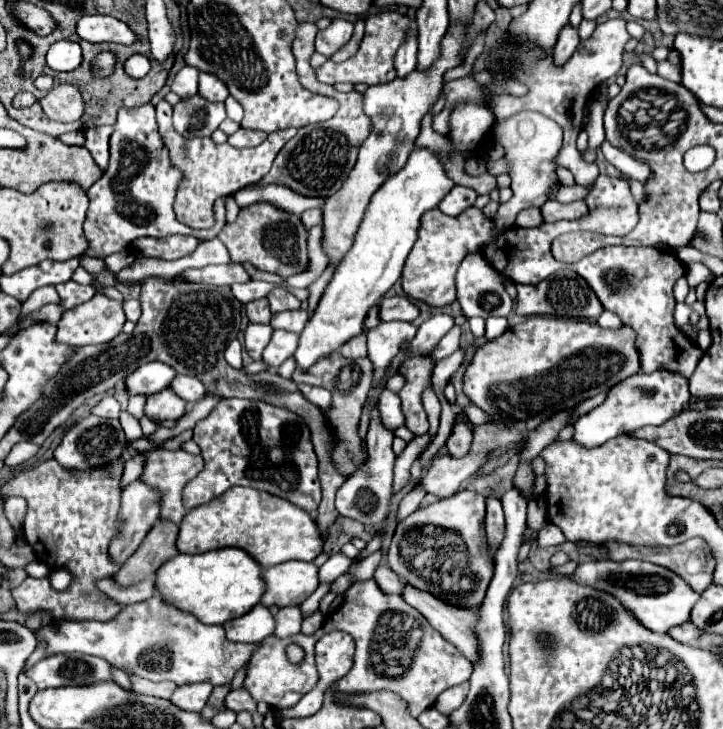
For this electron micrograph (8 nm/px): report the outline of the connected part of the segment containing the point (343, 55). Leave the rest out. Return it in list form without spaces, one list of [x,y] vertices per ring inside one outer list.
[[[357,19],[357,21],[355,21],[355,33],[353,33],[353,37],[349,39],[349,43],[345,43],[345,45],[331,57],[331,61],[341,63],[341,61],[345,61],[345,59],[349,59],[351,55],[357,53],[359,43],[361,43],[361,39],[363,39],[363,27],[365,27],[365,21],[363,21],[363,19]]]

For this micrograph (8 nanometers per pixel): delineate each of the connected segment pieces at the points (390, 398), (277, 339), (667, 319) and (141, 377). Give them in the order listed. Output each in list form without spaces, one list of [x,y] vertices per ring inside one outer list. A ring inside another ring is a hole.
[[[385,389],[381,395],[379,395],[379,417],[381,417],[381,423],[387,431],[395,433],[399,427],[405,425],[405,415],[401,411],[401,399],[397,397],[397,393]]]
[[[275,329],[269,345],[263,351],[263,361],[269,367],[279,367],[287,357],[291,357],[295,353],[297,341],[299,341],[299,335],[297,333]]]
[[[607,247],[569,267],[591,285],[607,311],[617,313],[621,323],[635,331],[635,347],[643,373],[669,371],[685,379],[693,375],[703,351],[673,321],[673,285],[685,275],[685,263],[673,251],[659,251],[655,247]]]
[[[147,363],[125,377],[127,395],[153,395],[169,387],[175,371],[165,363]]]

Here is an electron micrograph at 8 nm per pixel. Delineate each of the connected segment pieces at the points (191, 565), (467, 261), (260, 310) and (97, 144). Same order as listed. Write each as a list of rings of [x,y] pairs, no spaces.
[[[227,547],[197,555],[177,553],[157,569],[155,589],[161,593],[167,605],[191,613],[205,625],[221,625],[233,617],[245,615],[253,605],[257,605],[265,591],[265,583],[263,569],[255,563],[255,559],[241,549]]]
[[[469,253],[461,261],[459,271],[457,271],[457,301],[461,303],[463,315],[469,319],[471,317],[487,319],[491,315],[507,317],[513,311],[513,299],[505,291],[505,285],[499,279],[497,271],[493,271],[491,263],[481,253]]]
[[[259,299],[259,301],[251,301],[245,305],[247,309],[247,317],[251,323],[263,323],[269,325],[271,319],[271,311],[269,311],[269,303],[267,299]]]
[[[104,125],[99,127],[91,127],[87,129],[83,135],[85,135],[85,145],[89,149],[89,153],[93,155],[93,159],[97,161],[97,165],[101,169],[107,167],[107,161],[109,161],[109,139],[113,133],[113,126]]]

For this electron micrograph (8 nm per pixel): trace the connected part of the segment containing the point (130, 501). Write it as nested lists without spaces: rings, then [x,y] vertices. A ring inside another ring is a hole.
[[[135,479],[131,485],[123,489],[121,497],[123,531],[111,543],[111,555],[117,563],[127,561],[127,557],[131,557],[137,551],[147,531],[159,519],[159,511],[161,495],[143,479]]]

